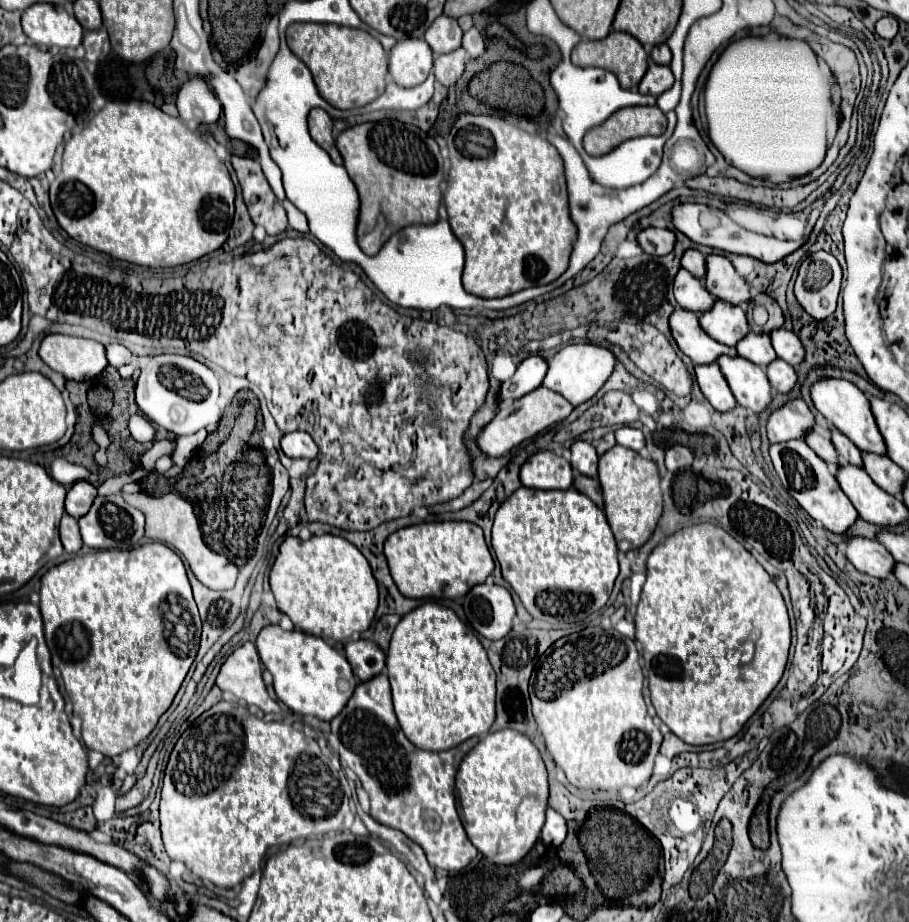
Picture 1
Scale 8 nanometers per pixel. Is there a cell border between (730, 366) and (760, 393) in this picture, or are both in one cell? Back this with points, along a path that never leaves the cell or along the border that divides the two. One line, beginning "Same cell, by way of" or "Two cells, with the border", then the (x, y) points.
Same cell, by way of (747, 386)

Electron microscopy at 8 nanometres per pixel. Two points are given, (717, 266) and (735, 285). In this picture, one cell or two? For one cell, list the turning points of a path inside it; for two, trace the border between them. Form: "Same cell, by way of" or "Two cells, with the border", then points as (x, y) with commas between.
Same cell, by way of (724, 278)

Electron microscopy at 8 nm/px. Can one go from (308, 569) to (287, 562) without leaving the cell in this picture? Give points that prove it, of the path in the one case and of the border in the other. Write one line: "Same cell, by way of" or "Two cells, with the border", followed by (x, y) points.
Same cell, by way of (297, 562)

